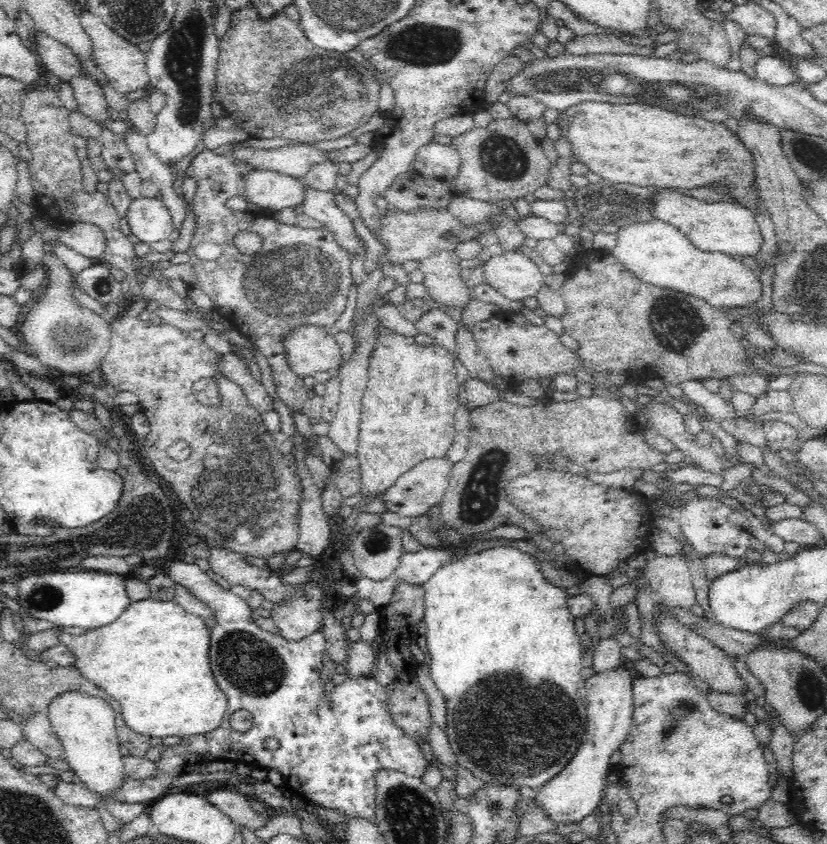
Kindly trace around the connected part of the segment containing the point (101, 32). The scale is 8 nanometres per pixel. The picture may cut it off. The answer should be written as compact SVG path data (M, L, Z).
M86 11L79 15L80 24L83 31L91 40L91 60L102 70L107 82L117 92L127 97L138 88L147 89L149 87L149 74L147 73L147 53L142 52L138 45L130 44L124 37L118 36L107 24L103 23L100 16Z

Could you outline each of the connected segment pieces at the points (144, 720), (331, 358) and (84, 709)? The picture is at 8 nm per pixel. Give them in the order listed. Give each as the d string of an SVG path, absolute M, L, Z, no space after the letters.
M148 597L144 600L132 601L116 620L113 620L106 626L87 630L82 635L60 632L58 634L58 639L60 639L60 642L65 644L73 654L73 658L75 658L72 664L73 667L77 668L79 673L86 680L95 684L98 688L104 691L106 695L110 695L114 700L117 700L120 703L124 722L132 732L148 735L150 737L156 736L156 738L166 738L166 736L187 737L215 731L216 728L220 726L227 707L227 696L225 696L224 692L220 690L212 672L209 659L211 629L208 629L204 623L204 618L185 612L185 610L173 600L154 600L151 597Z
M312 324L294 328L286 340L284 340L284 350L288 352L288 365L292 373L300 379L312 377L316 372L328 372L333 368L342 367L342 351L334 340L330 328L313 326Z
M62 692L56 696L46 710L48 718L52 723L54 734L61 742L65 752L65 760L74 771L74 774L80 778L83 787L96 793L105 806L105 801L114 799L115 793L123 786L126 775L123 767L123 758L120 753L120 734L117 732L114 711L107 700L96 696L86 696L83 692Z

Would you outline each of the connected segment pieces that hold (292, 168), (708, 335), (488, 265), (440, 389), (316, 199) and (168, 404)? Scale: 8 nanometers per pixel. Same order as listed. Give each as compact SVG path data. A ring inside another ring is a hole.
M236 141L229 145L234 147L230 157L233 160L241 160L260 169L273 170L300 179L318 163L337 162L336 149L322 151L310 145L294 144L266 150Z
M579 252L571 260L569 271L569 277L559 292L567 309L561 320L565 333L578 342L578 359L582 369L586 369L588 373L601 375L606 371L624 375L630 368L638 368L638 360L644 360L644 364L648 362L650 366L656 366L662 374L662 379L674 386L680 386L686 380L726 380L738 374L760 374L773 378L771 374L766 374L753 365L752 358L748 358L748 352L730 331L733 321L719 307L688 294L642 282L626 269L612 252Z
M504 251L484 262L486 283L508 300L517 302L540 292L546 271L522 251Z
M383 325L378 328L378 342L370 356L368 382L361 400L359 448L355 454L361 466L362 496L380 496L423 460L446 459L456 436L454 414L460 406L455 358L455 353L442 346L420 346L414 338L401 336Z
M306 184L301 204L306 216L320 221L325 226L324 229L333 233L334 240L348 251L349 256L365 254L364 242L354 231L352 218L336 206L332 192L312 189Z
M125 312L110 320L110 325L110 348L101 364L104 384L138 396L137 405L150 424L150 434L143 439L145 461L152 463L167 491L176 494L183 506L192 512L192 521L207 543L228 547L252 557L254 561L286 550L294 551L298 540L301 486L293 461L275 447L273 438L268 436L262 423L261 412L251 405L240 385L224 375L220 376L218 368L222 356L210 349L200 334L182 331L166 323L153 326L150 320L143 322ZM202 378L218 381L219 405L204 405L194 397L192 386ZM200 422L206 422L204 430L200 430ZM179 440L184 440L191 447L190 456L183 461L176 461L168 455L168 449Z

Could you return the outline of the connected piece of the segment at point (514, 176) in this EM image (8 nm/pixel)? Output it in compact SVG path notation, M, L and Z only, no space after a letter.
M512 117L494 119L488 126L474 127L464 134L453 136L451 145L460 153L460 170L455 178L458 195L466 195L476 200L493 202L494 200L509 200L523 198L532 194L540 186L547 184L548 173L552 163L546 157L538 138L528 131L527 123Z

